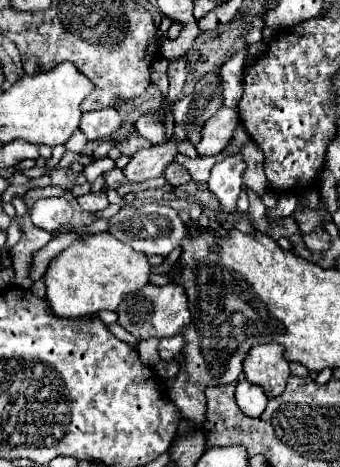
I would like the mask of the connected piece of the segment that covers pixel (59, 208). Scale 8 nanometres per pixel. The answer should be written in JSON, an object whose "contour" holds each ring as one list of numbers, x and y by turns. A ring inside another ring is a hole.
{"contour":[[64,197,39,199,31,210,31,220,42,230,54,232,72,220,72,206]]}

